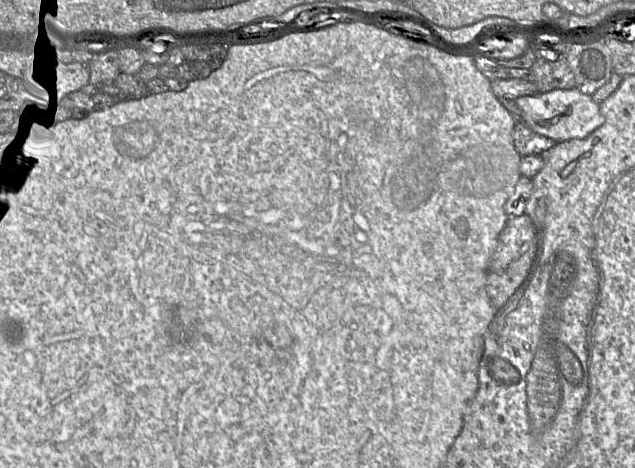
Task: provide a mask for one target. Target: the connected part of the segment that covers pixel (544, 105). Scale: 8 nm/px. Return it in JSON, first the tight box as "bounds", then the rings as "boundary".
{"bounds":[516,87,605,143],"boundary":[[[576,87],[522,96],[516,100],[516,103],[520,109],[518,121],[526,124],[535,133],[556,143],[586,138],[605,121],[600,104],[591,95],[582,93]]]}

